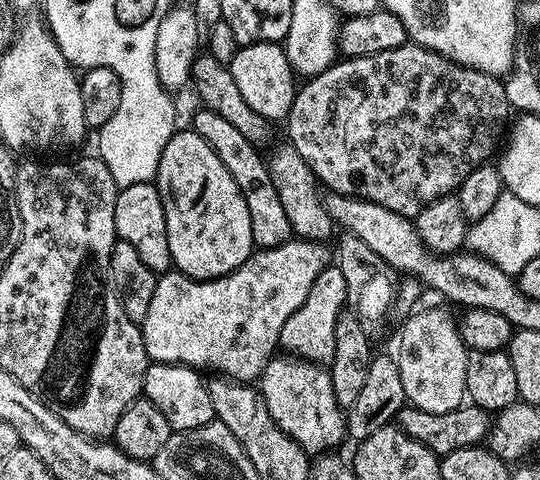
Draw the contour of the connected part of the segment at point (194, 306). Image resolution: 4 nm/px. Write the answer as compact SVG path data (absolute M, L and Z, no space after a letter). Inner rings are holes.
M289 239L278 247L254 250L249 260L230 275L218 279L191 279L176 269L170 269L158 278L155 294L151 296L151 306L147 308L147 317L139 325L143 345L150 360L155 363L183 363L194 369L211 367L239 383L252 384L260 380L263 369L274 358L278 350L283 325L287 317L307 301L315 277L330 266L331 251L324 242L315 239Z

